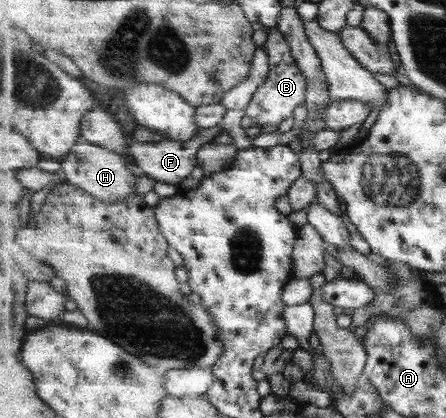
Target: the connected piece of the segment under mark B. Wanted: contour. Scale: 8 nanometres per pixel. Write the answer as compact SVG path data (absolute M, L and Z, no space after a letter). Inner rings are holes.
M269 29L263 50L269 56L269 73L264 83L257 87L246 112L257 126L270 124L279 127L282 122L293 116L295 108L306 104L308 99L308 78L299 68L286 36L278 29Z

